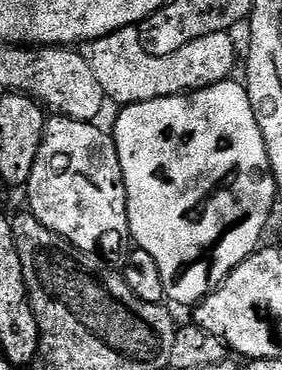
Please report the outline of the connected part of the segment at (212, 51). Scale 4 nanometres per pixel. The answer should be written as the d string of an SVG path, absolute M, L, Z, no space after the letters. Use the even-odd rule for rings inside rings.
M131 26L116 30L104 38L87 40L85 44L81 45L80 51L84 62L88 62L92 75L96 77L96 82L100 82L100 90L104 90L107 101L114 103L115 100L118 106L125 106L168 98L169 96L189 94L231 79L235 75L234 63L237 60L239 63L240 60L240 48L238 52L232 37L230 32L208 34L204 38L196 38L196 42L188 42L188 46L180 46L180 50L176 50L176 54L153 56L148 54L148 50L144 50L137 27Z

